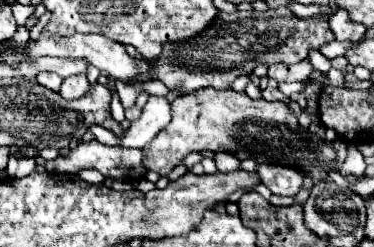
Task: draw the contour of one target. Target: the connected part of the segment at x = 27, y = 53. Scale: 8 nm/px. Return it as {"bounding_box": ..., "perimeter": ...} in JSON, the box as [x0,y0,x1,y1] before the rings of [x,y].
{"bounding_box":[16,34,148,82],"perimeter":[[[74,34],[74,36],[42,36],[40,40],[30,40],[26,44],[26,50],[22,50],[22,54],[16,54],[18,58],[34,58],[40,60],[44,56],[58,56],[58,58],[88,58],[92,66],[96,66],[100,72],[110,74],[116,80],[128,82],[130,78],[134,78],[138,72],[146,72],[148,64],[142,62],[140,58],[130,58],[124,50],[124,46],[120,42],[114,42],[102,34]]]}

